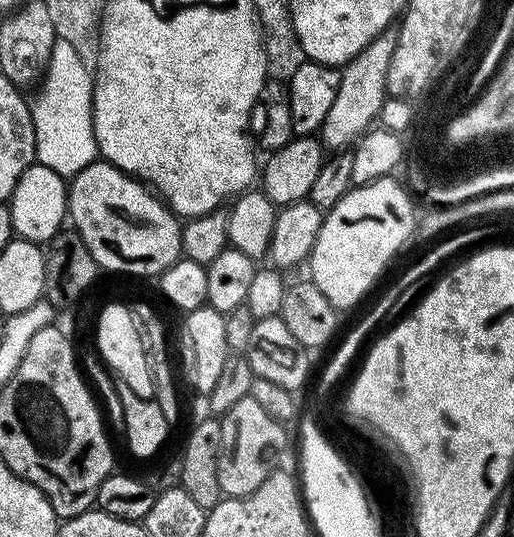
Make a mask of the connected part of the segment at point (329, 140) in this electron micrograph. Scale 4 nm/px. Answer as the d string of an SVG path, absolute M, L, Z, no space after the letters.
M384 29L359 55L355 55L341 69L339 91L327 111L319 130L319 140L326 150L345 149L356 146L357 142L369 132L371 126L380 118L381 108L387 99L387 67L391 67L391 55L395 55L397 29Z

